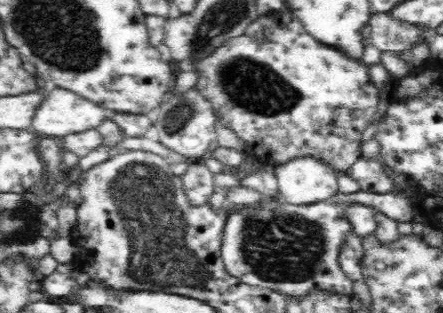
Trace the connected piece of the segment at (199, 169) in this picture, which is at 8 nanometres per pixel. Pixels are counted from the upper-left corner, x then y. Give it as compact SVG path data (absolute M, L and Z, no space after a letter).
M191 164L180 177L182 188L188 202L193 207L207 205L214 188L214 174L205 164Z

